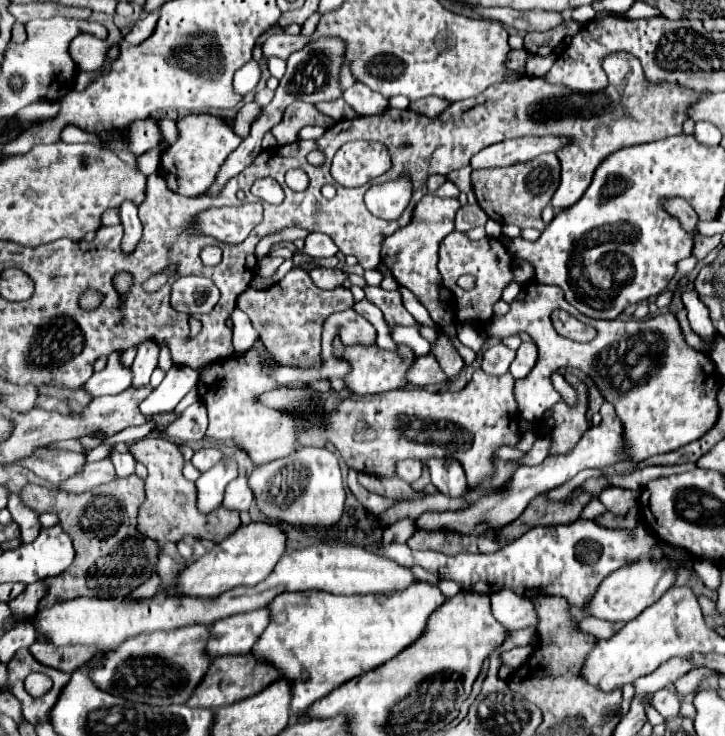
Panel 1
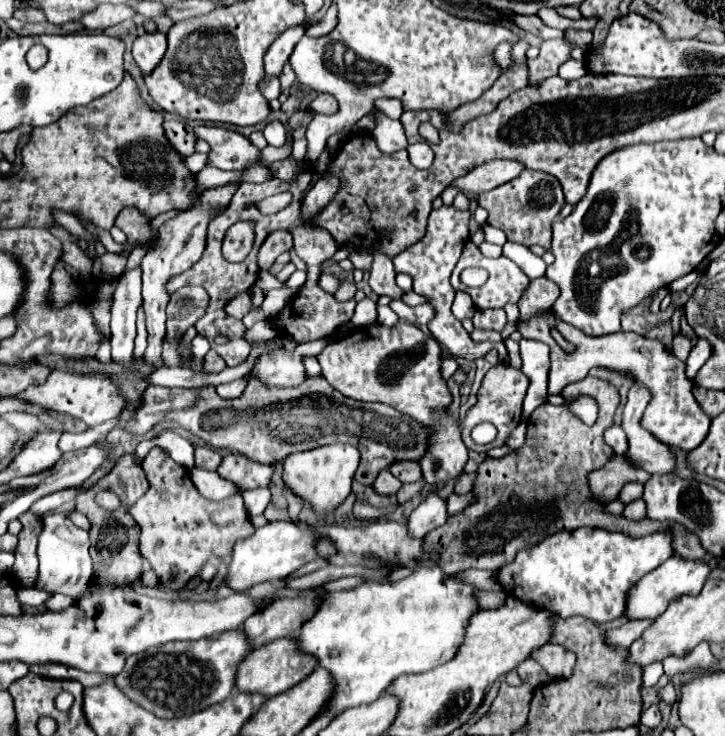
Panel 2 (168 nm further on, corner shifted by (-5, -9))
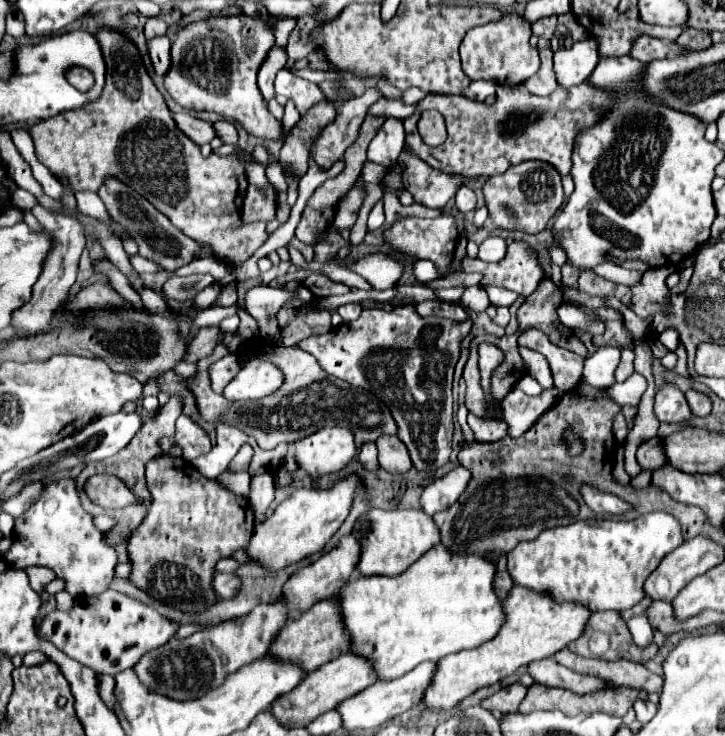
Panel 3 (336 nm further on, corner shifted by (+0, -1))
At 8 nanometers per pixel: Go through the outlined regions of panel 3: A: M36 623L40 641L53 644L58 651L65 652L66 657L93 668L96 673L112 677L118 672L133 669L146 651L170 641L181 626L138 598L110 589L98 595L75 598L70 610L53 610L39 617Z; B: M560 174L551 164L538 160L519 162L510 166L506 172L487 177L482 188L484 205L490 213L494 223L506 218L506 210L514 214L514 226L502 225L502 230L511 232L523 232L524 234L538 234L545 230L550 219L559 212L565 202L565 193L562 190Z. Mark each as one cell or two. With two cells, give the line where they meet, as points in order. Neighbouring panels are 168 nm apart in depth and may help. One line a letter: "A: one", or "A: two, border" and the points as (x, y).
A: one
B: one

